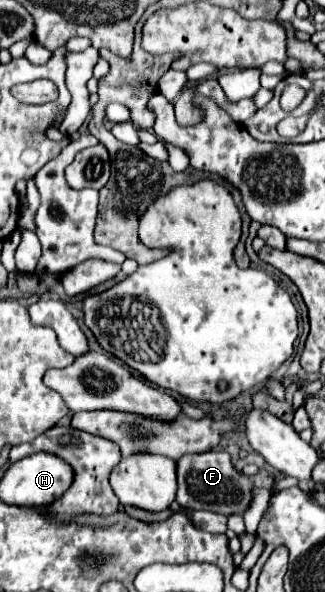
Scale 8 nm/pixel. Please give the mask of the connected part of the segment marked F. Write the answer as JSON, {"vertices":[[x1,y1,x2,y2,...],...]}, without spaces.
{"vertices":[[209,450,201,454,185,454,183,458,177,460,177,480,179,480,177,502,183,508,211,510,223,516,231,516,243,514,251,504,253,482,233,466,231,456,227,452]]}

